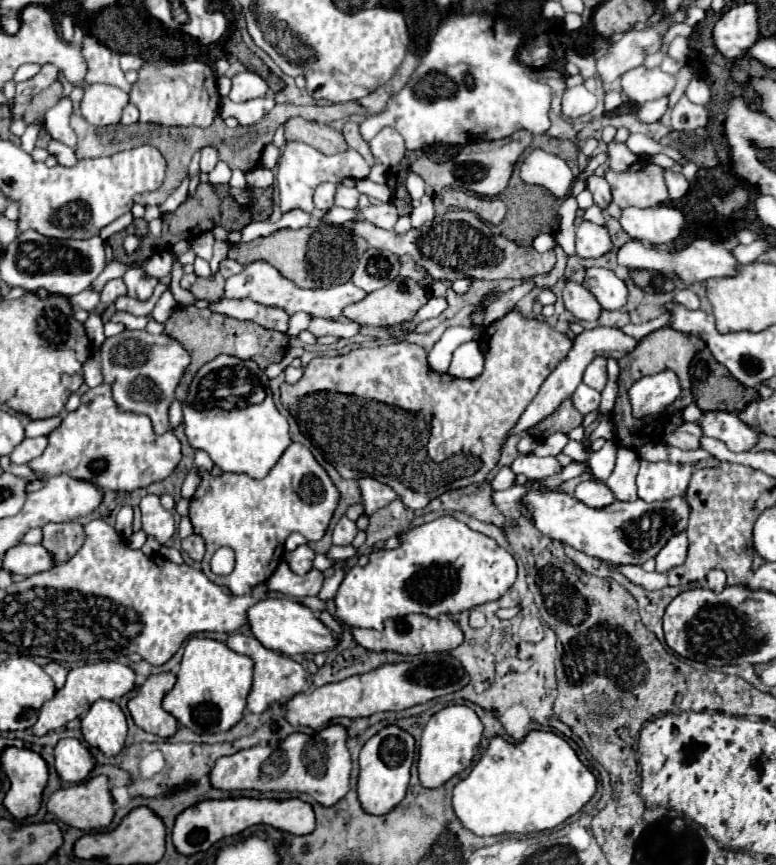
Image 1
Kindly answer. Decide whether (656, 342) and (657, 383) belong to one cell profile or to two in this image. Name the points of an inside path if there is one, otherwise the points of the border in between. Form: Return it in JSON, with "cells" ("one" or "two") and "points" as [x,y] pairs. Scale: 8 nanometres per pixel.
{"cells":"two","points":[[633,416],[629,391],[640,378],[657,374],[662,370],[672,369],[679,378],[681,386],[680,395]]}

